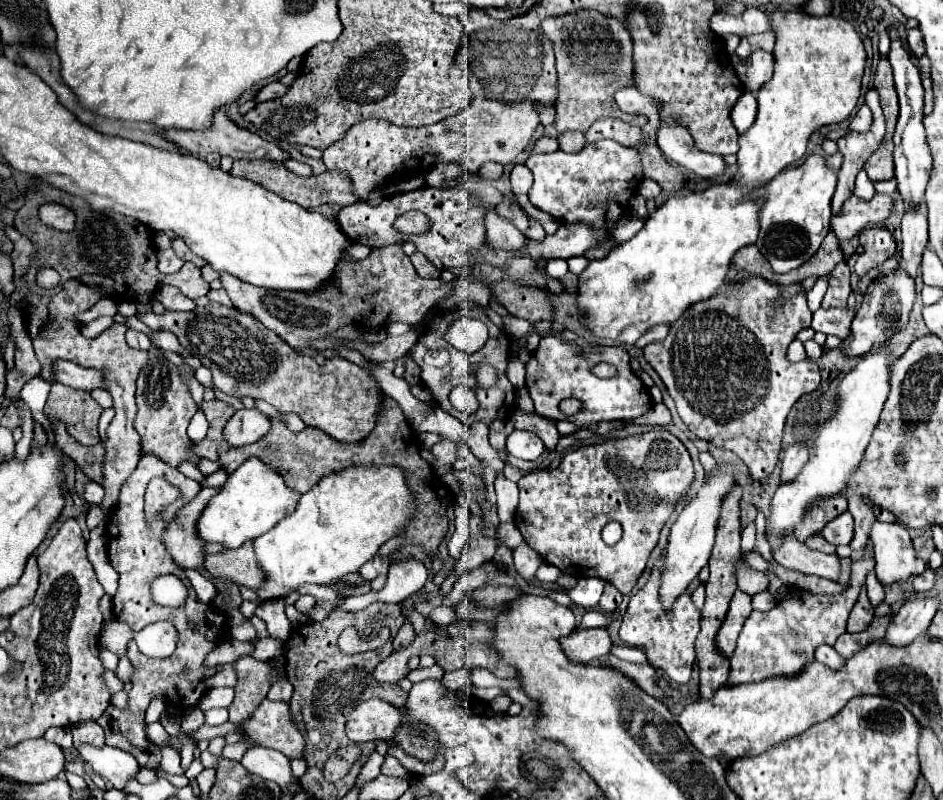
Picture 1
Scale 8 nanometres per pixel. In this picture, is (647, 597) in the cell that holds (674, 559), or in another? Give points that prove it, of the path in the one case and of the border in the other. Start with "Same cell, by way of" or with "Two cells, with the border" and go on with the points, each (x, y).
Two cells, with the border (663, 553), (664, 561), (659, 589), (661, 607), (667, 613), (670, 613), (673, 610), (675, 601), (685, 592)

